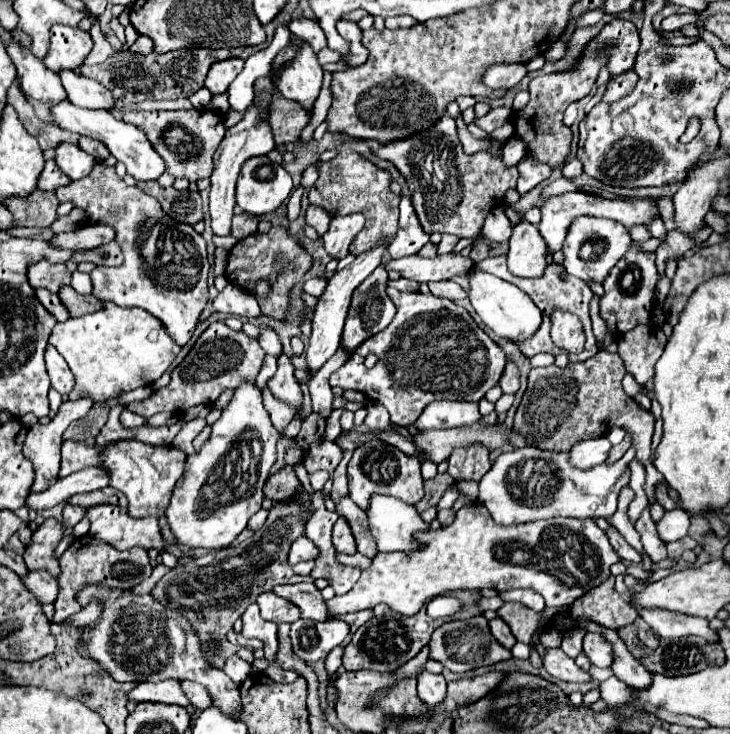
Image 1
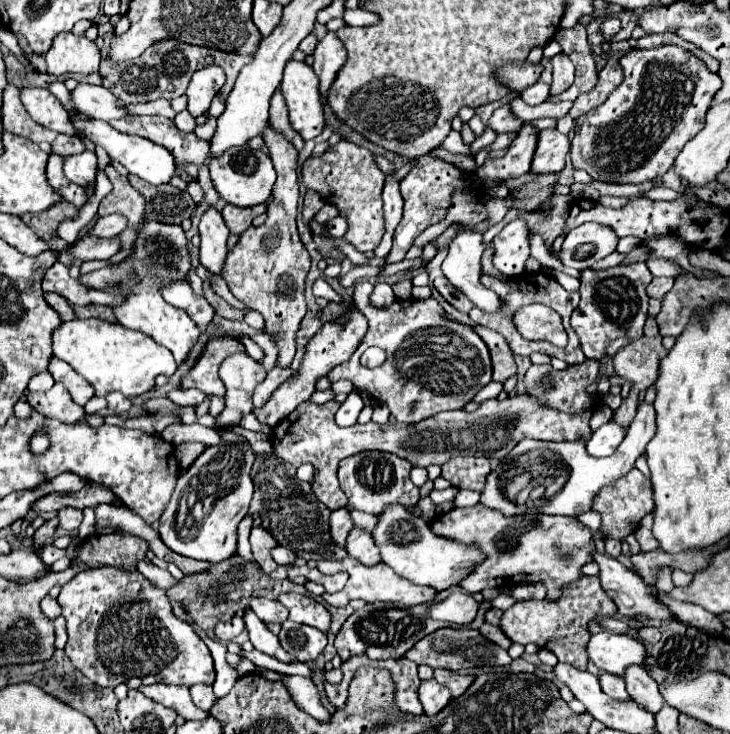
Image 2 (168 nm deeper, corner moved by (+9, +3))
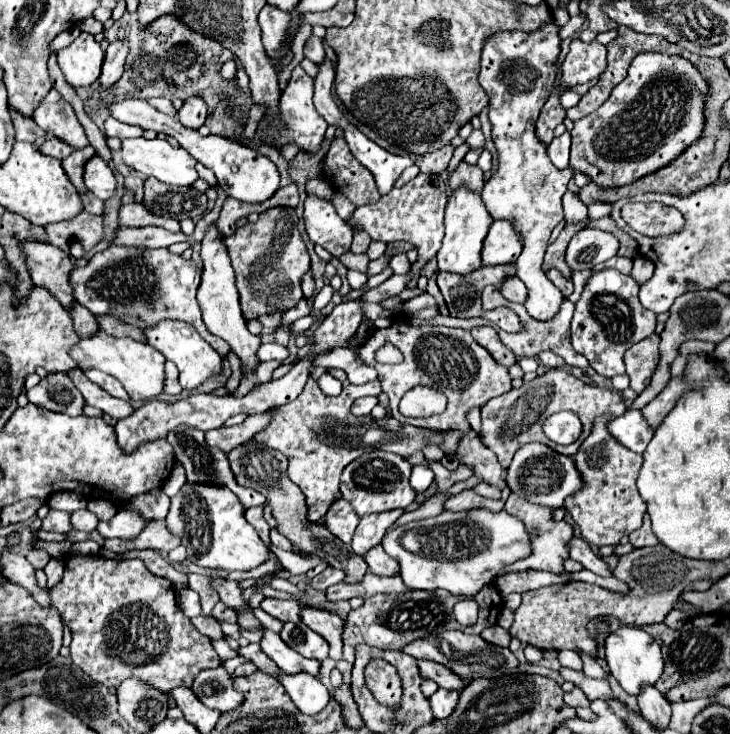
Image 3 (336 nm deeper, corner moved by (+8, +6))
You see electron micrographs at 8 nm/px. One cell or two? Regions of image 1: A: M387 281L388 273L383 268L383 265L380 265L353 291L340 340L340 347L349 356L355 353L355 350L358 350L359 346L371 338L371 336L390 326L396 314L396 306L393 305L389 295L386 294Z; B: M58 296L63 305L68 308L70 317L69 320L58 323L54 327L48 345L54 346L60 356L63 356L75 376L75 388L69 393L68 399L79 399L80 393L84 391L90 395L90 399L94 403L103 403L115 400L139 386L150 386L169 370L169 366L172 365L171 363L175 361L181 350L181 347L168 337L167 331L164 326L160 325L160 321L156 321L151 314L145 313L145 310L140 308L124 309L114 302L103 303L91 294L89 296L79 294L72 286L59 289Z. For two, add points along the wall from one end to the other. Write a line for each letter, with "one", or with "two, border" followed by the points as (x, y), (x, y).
A: one
B: two, border (104, 303), (96, 311), (70, 317)

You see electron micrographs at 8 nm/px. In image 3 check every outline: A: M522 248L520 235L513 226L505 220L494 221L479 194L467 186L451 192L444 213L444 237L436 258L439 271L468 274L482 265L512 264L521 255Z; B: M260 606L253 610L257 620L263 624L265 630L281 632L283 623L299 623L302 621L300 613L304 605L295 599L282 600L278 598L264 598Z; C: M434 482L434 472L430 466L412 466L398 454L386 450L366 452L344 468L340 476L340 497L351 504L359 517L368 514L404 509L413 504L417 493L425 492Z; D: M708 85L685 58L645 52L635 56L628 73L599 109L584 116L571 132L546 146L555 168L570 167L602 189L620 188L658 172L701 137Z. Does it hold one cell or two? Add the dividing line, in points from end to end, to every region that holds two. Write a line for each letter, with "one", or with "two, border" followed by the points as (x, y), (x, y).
A: two, border (494, 221), (488, 227), (488, 232), (482, 240), (480, 255), (482, 264)
B: two, border (259, 606), (267, 613), (284, 622)
C: two, border (412, 466), (409, 474), (409, 484), (416, 493)
D: two, border (570, 132), (569, 149), (569, 166)

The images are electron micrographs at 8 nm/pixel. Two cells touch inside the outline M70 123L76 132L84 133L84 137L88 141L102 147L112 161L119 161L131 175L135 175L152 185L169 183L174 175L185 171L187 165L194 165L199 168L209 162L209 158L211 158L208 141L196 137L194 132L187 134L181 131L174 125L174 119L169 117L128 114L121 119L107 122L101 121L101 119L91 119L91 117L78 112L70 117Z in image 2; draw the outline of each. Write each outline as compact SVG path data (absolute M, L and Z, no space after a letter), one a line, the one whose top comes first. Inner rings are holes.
M78 112L70 117L70 123L74 126L75 131L84 133L84 137L94 143L98 147L102 147L112 161L119 161L124 165L131 175L135 175L140 179L152 185L162 185L169 183L177 174L175 170L174 157L170 150L161 147L156 143L152 143L147 139L143 139L139 135L129 135L114 129L111 122L101 121L101 119L91 119L86 115Z
M128 114L111 125L117 131L139 135L170 150L174 157L177 174L185 171L187 165L202 167L211 158L209 143L195 133L185 133L174 125L174 119L164 116Z

